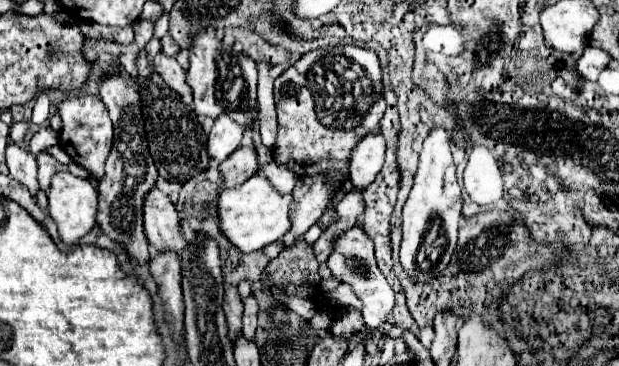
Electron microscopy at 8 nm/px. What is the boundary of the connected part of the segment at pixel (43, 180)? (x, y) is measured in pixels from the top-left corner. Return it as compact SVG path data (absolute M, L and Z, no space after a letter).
M42 151L36 155L36 161L38 161L38 183L44 191L48 191L50 187L50 177L56 173L56 171L64 171L68 169L68 165L62 165L58 163L50 153Z

